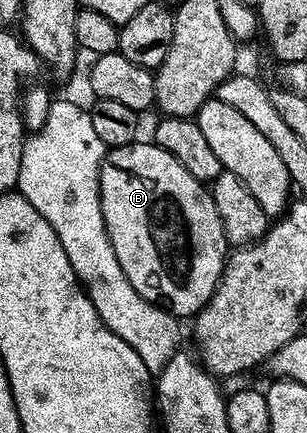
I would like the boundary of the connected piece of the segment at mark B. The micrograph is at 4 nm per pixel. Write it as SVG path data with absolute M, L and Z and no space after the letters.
M135 141L123 147L112 147L100 169L100 205L116 249L116 261L124 269L124 277L132 281L132 289L148 301L175 317L193 317L205 309L226 267L228 244L220 213L211 188L201 183L172 153L160 149L152 141Z

